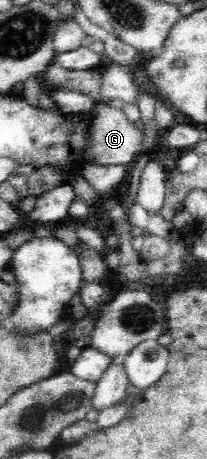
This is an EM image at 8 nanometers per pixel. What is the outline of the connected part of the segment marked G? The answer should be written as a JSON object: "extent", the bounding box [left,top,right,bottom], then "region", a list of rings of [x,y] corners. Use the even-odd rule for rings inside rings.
{"extent":[83,104,143,165],"region":[[[95,104],[91,110],[91,141],[83,151],[89,163],[97,165],[130,165],[142,154],[143,126],[141,119],[137,127],[124,116],[121,109],[105,104]]]}

